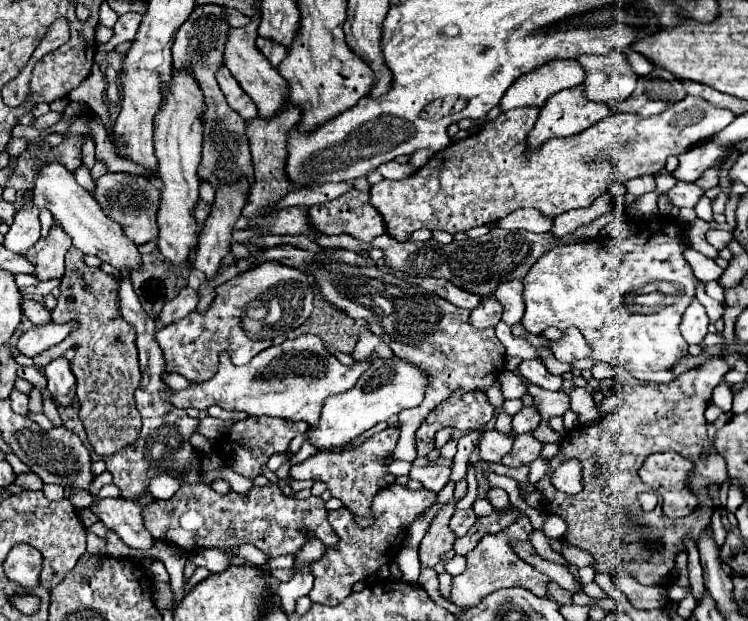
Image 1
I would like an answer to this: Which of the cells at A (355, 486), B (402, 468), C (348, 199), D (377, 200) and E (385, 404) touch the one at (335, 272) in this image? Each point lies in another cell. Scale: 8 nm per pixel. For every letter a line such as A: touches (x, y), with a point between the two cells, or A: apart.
A: touches (397, 441)
B: touches (403, 460)
C: apart
D: apart
E: touches (423, 374)

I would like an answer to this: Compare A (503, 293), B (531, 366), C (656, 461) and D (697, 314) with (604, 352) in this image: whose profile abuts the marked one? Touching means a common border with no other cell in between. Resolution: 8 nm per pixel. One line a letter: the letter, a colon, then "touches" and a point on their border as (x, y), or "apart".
A: touches (523, 301)
B: apart
C: apart
D: touches (680, 324)

